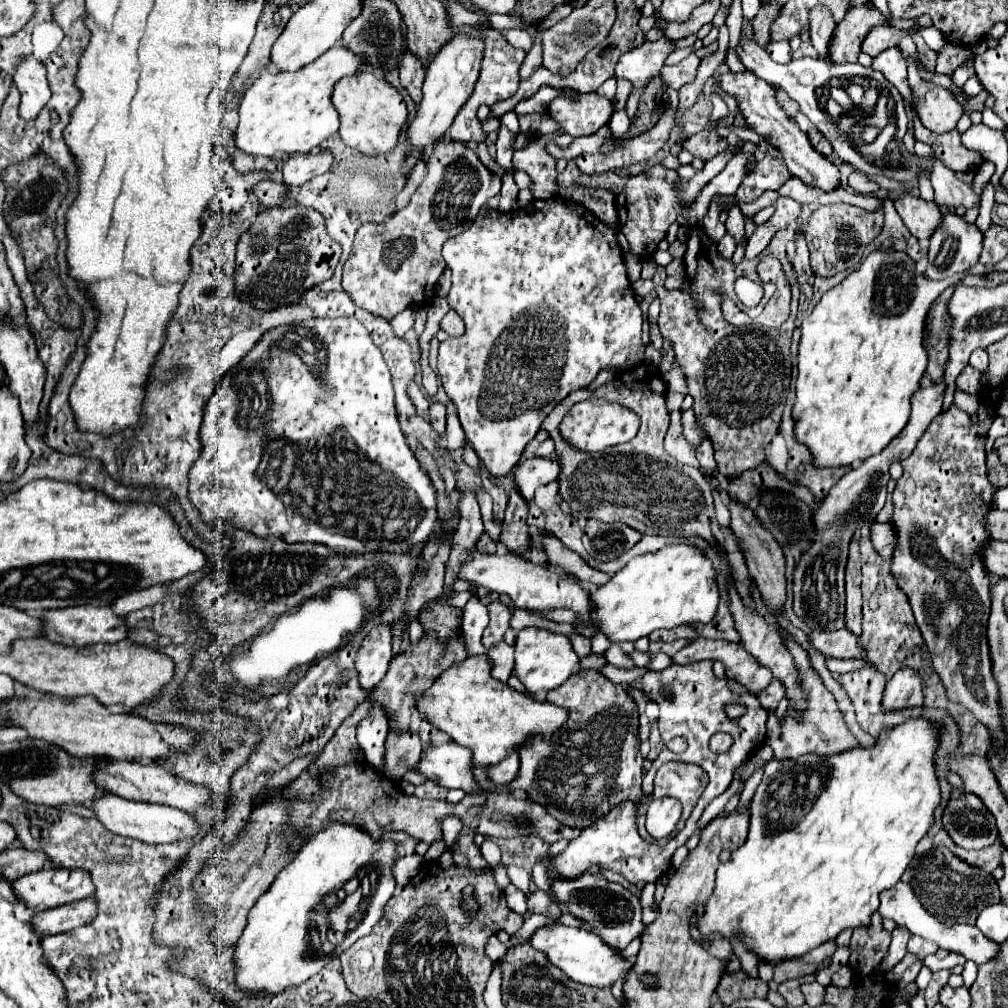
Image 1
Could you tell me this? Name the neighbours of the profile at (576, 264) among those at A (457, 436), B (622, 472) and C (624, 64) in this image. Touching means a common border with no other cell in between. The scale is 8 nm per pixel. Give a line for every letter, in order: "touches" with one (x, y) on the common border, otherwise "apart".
A: touches (461, 425)
B: touches (559, 404)
C: apart

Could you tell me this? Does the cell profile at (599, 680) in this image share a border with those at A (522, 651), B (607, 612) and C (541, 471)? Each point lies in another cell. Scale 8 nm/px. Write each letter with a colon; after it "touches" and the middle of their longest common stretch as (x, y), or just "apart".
A: touches (564, 681)
B: apart
C: apart

